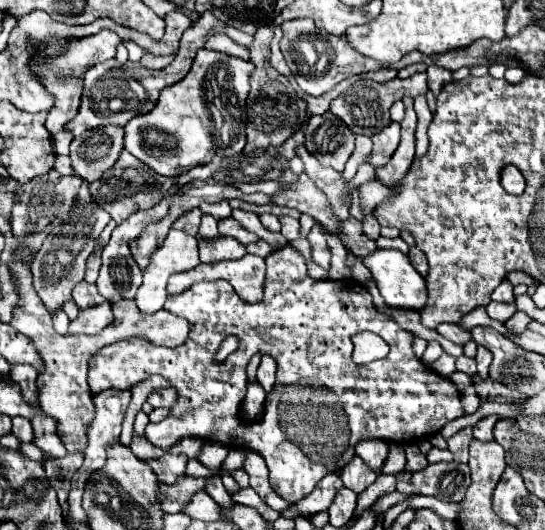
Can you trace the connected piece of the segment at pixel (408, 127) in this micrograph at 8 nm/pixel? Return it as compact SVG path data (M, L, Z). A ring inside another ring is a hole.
M402 97L404 105L406 105L406 117L402 119L400 127L402 127L402 141L396 149L396 153L392 155L392 159L388 161L388 165L384 165L382 169L376 169L376 177L390 185L392 181L400 179L402 173L408 171L408 167L414 161L414 129L416 129L416 111L414 111L414 99L412 97Z

